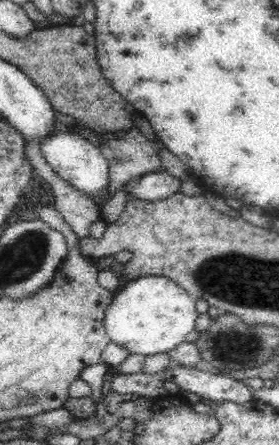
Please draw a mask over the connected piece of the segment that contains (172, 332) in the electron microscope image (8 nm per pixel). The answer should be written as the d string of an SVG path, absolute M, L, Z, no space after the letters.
M165 276L140 277L124 284L124 288L107 305L103 325L109 341L127 348L130 354L157 355L168 353L177 345L185 342L185 337L194 330L198 313L195 310L195 299L176 281Z

